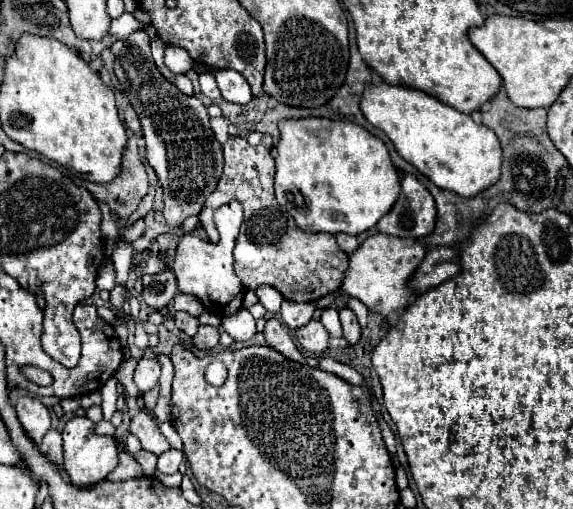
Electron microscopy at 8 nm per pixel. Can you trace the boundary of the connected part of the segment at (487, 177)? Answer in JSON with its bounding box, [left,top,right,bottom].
[360,82,502,198]

